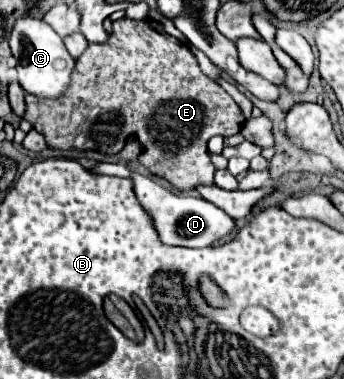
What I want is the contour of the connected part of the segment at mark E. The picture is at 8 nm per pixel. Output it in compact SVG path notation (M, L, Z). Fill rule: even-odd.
M120 18L116 22L112 22L112 34L108 38L108 42L104 44L94 44L88 46L88 50L82 52L82 56L76 60L72 78L70 78L70 86L68 92L62 98L38 98L32 94L26 94L26 112L22 116L24 120L28 120L32 124L34 130L38 130L40 134L44 134L46 142L50 148L58 148L58 150L98 150L102 154L118 154L122 150L122 146L126 144L128 136L136 136L142 144L142 154L140 154L140 162L156 176L168 180L172 186L176 186L178 190L192 190L198 184L212 184L214 180L214 164L210 162L210 154L208 154L208 140L212 136L232 136L241 131L245 123L244 114L238 108L238 104L226 94L226 90L222 86L218 86L210 76L202 74L198 60L194 58L194 54L190 54L190 50L186 50L186 46L178 40L174 40L172 36L158 32L150 20L128 20L128 18Z

